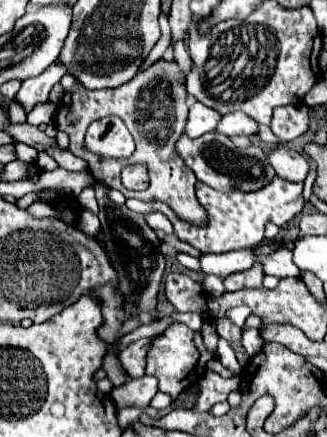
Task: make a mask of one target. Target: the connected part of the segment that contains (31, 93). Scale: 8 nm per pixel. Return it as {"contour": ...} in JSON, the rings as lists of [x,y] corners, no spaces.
{"contour":[[[56,60],[40,76],[26,78],[22,82],[22,88],[20,88],[18,96],[16,96],[16,100],[26,108],[26,112],[30,112],[34,108],[34,104],[48,100],[48,94],[50,94],[52,86],[58,84],[64,74],[66,74],[64,64],[60,60]]]}

